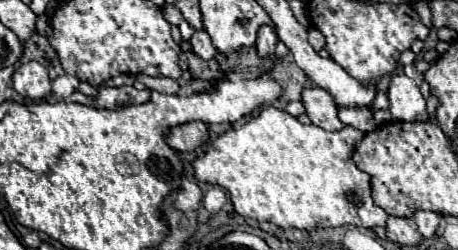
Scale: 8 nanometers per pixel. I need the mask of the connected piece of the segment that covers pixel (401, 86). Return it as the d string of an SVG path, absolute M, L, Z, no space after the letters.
M394 74L388 86L390 112L400 122L428 122L426 100L420 94L416 82L406 74Z

